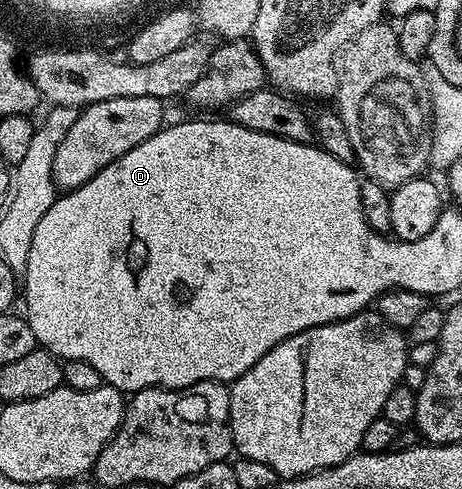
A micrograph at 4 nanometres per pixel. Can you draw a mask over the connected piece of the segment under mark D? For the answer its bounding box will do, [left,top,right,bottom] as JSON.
[24,120,422,392]

